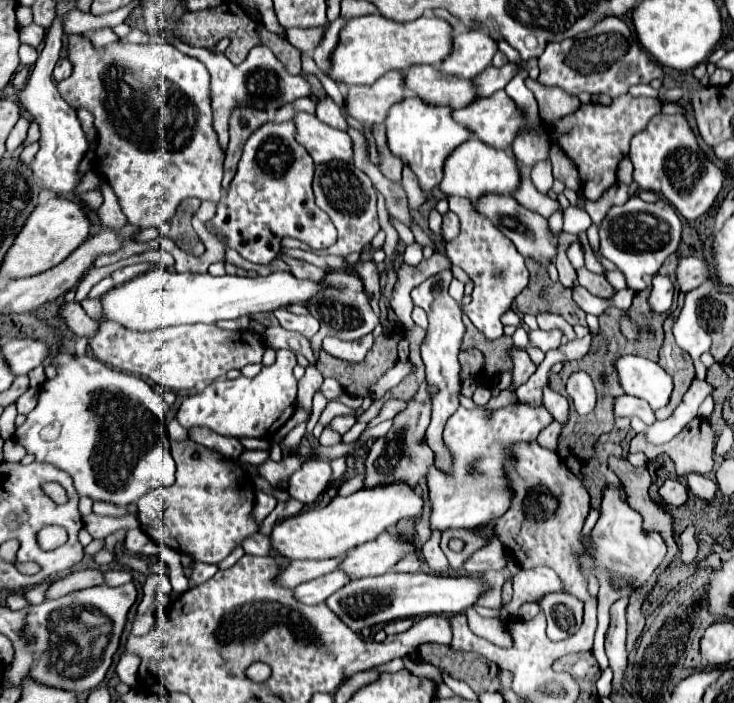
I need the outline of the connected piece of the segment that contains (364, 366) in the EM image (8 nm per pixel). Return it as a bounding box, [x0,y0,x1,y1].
[318,328,402,396]

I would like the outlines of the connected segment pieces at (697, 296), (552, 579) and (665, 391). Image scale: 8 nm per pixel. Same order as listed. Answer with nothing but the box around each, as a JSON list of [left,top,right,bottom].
[[672,280,717,378],[502,568,560,622],[612,354,672,410]]

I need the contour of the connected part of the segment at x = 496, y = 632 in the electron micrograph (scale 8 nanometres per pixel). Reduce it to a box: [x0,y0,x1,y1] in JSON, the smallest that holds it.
[466,608,510,646]

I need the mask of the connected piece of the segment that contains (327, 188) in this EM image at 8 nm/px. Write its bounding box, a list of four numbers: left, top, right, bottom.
[312,162,380,256]

